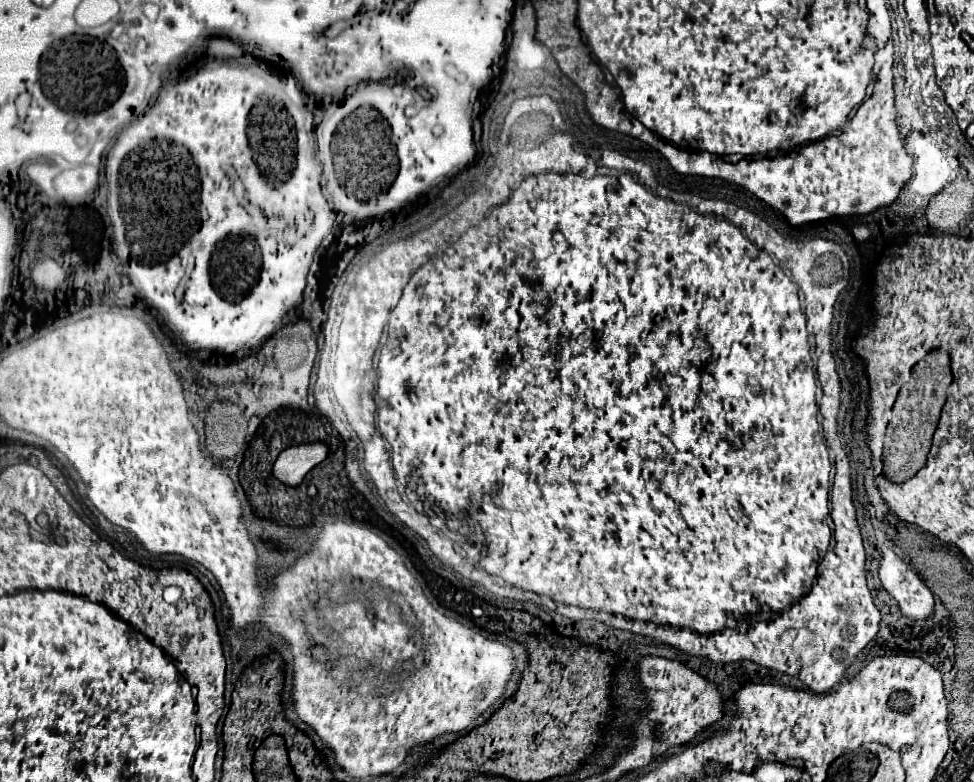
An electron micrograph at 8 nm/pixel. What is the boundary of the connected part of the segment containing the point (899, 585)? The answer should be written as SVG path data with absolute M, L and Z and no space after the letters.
M890 548L882 552L878 578L882 588L896 600L908 620L928 620L934 616L934 596L920 576L900 560Z

